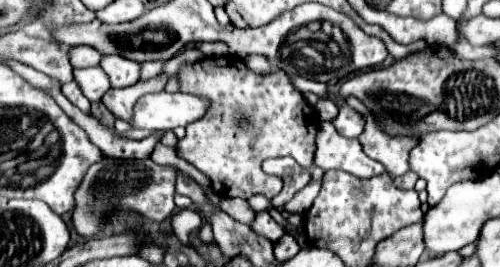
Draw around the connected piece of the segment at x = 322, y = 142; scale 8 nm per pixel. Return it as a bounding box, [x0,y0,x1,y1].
[314,121,386,179]

